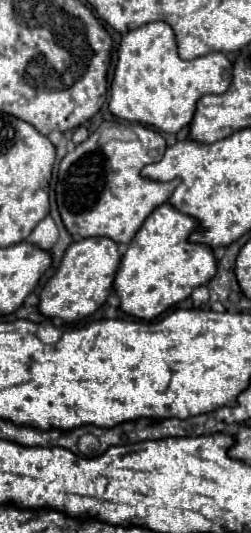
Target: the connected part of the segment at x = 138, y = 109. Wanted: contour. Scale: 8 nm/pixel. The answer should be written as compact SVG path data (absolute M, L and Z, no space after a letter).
M152 22L146 26L140 26L126 36L122 36L120 48L118 48L118 64L114 72L114 80L110 86L110 112L122 120L128 122L140 122L154 126L162 132L176 134L184 126L188 126L194 118L196 104L206 94L224 94L232 82L232 64L222 52L212 52L194 60L182 60L178 56L176 36L170 24L166 22Z

